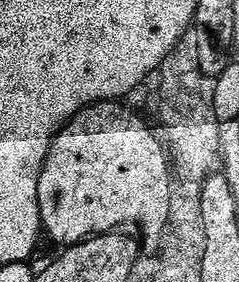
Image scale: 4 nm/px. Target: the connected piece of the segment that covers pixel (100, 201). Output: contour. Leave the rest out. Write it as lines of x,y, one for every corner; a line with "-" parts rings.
98,101
96,105
88,105
82,113
78,113
60,133
53,139
53,145
49,148
49,154
45,165
41,168
39,179
39,211
45,209
45,215
41,218
41,224
47,237
58,241
59,246
68,247
77,245
90,237
97,237
101,234
124,230
124,225
138,225
141,228
141,237
148,244
148,250
157,249
157,240
161,236
161,227
165,224
166,213
168,213
169,196
168,190
173,186
171,178
171,166
165,152
165,146
161,144
161,138
154,130
149,128
148,121
138,115
132,108
125,106
125,103
116,101

